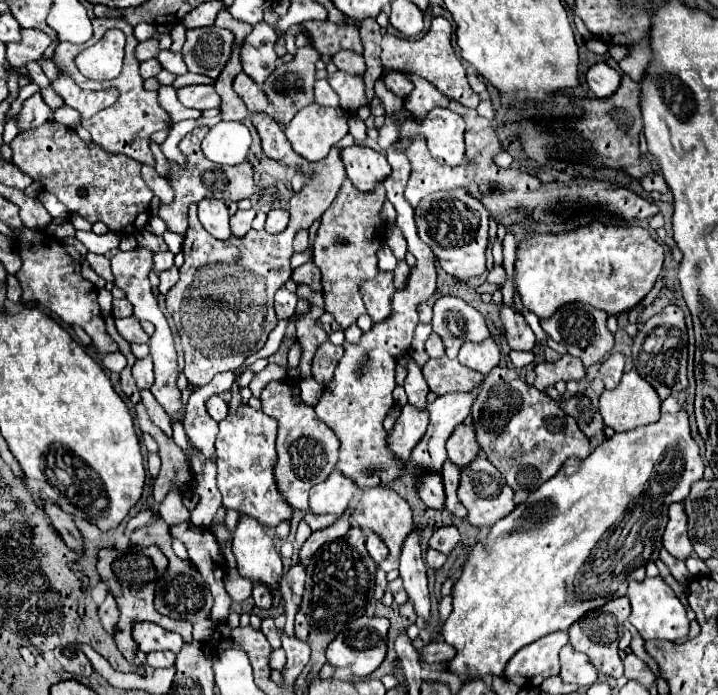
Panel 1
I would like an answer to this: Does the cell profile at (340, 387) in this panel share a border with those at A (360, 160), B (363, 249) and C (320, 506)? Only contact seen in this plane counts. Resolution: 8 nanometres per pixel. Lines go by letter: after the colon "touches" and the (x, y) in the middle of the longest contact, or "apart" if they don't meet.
A: touches (389, 164)
B: touches (385, 190)
C: touches (348, 479)

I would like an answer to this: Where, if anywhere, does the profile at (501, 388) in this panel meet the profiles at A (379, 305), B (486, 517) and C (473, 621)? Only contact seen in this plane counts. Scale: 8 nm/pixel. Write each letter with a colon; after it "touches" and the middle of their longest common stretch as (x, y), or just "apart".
A: apart
B: touches (499, 471)
C: touches (560, 468)

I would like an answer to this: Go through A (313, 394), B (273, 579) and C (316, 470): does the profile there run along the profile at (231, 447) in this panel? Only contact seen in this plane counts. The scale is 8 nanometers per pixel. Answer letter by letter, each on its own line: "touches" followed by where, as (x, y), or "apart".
A: apart
B: touches (256, 520)
C: touches (276, 459)

